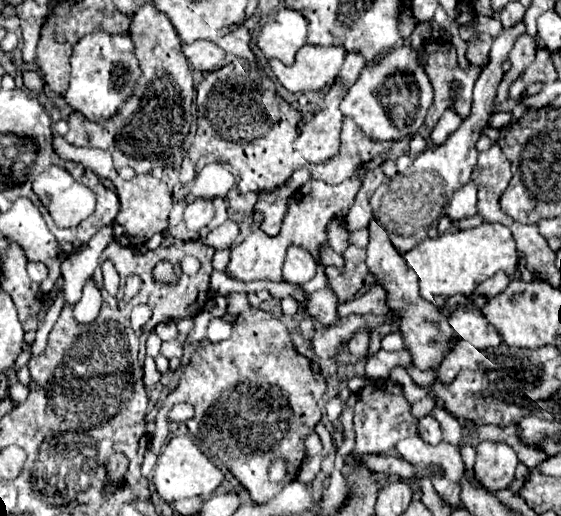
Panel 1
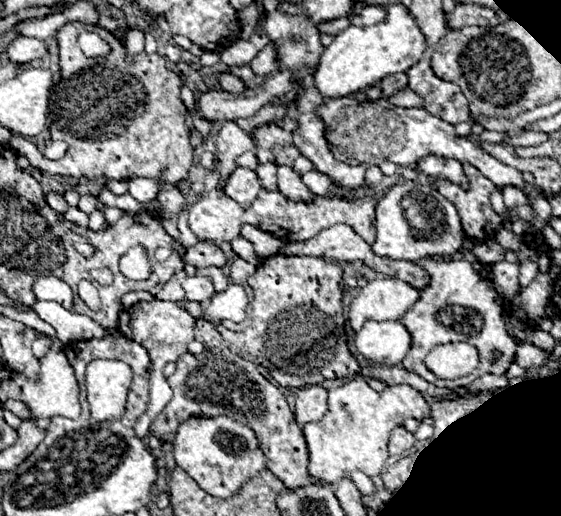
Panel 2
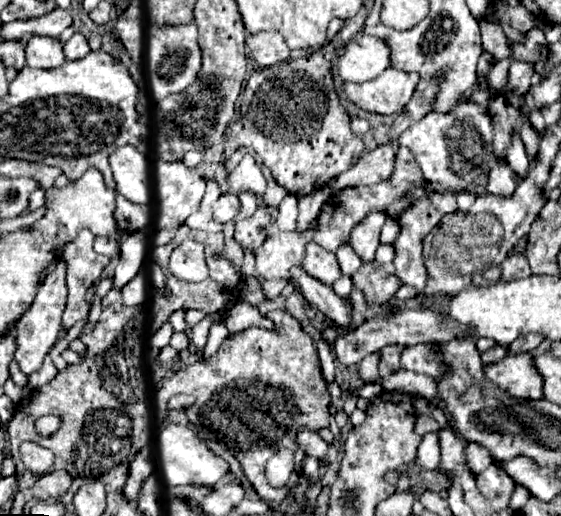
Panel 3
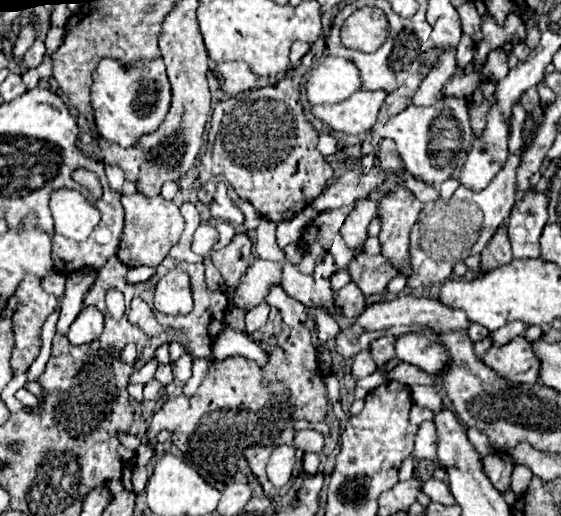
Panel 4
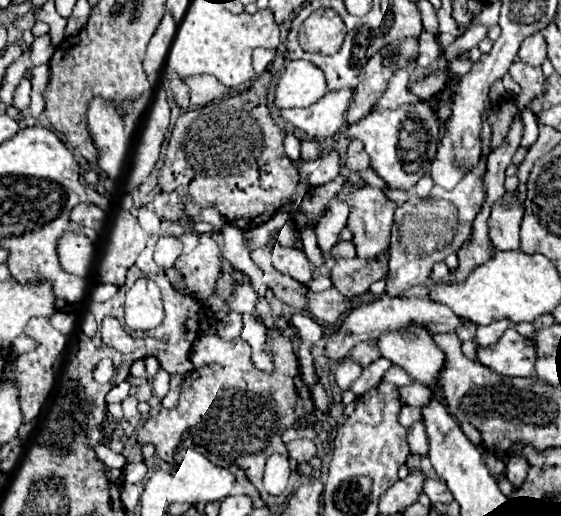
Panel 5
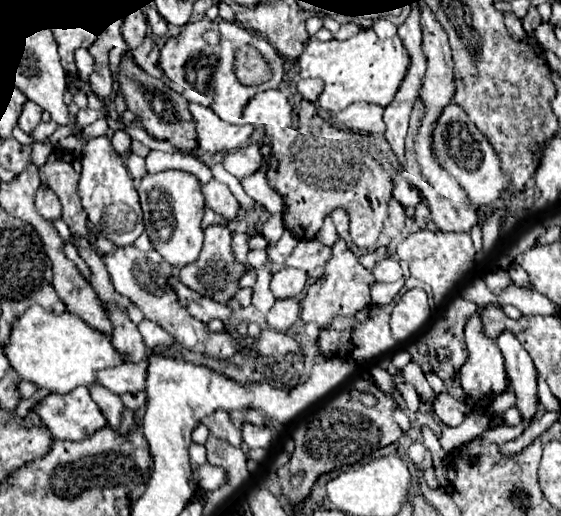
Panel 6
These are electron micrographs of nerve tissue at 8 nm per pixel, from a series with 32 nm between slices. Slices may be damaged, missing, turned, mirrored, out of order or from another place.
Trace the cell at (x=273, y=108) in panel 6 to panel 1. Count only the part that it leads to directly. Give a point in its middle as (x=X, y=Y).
(x=282, y=35)

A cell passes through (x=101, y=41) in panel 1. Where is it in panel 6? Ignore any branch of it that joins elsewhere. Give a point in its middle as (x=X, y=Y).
(x=463, y=151)

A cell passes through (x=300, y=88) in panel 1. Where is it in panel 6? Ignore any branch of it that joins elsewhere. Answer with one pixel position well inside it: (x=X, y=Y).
(x=214, y=135)

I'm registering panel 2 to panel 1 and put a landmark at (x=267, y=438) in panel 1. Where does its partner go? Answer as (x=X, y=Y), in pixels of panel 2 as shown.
(x=104, y=74)

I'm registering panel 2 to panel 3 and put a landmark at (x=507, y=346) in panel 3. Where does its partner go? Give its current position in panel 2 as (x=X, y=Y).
(x=345, y=24)

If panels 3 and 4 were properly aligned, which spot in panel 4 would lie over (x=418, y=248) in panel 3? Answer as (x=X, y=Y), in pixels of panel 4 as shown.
(x=405, y=238)

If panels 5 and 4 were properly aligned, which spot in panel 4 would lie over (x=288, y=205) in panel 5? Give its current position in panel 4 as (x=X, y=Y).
(x=317, y=199)

